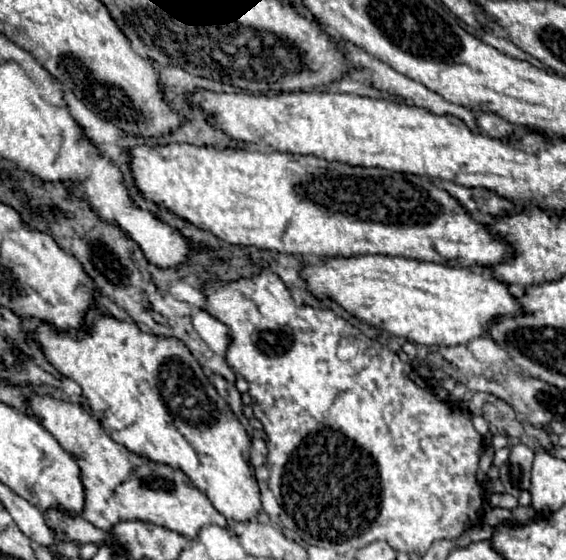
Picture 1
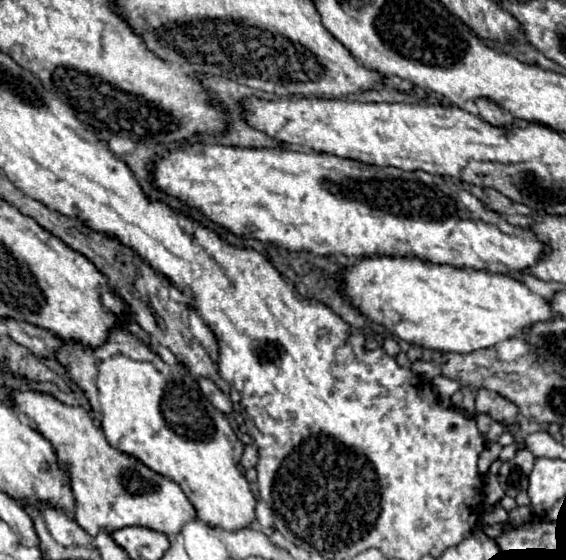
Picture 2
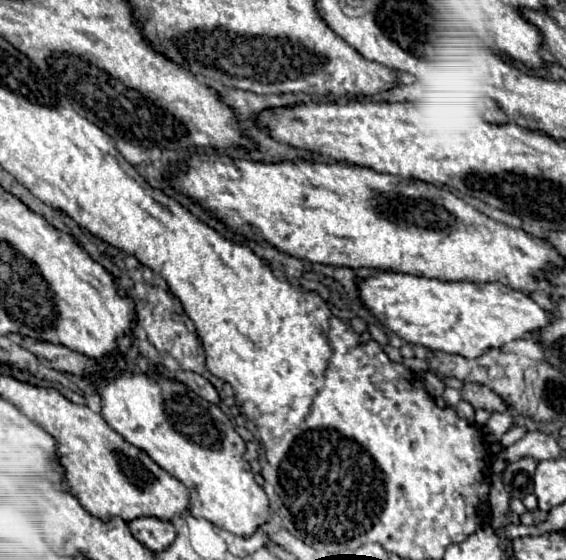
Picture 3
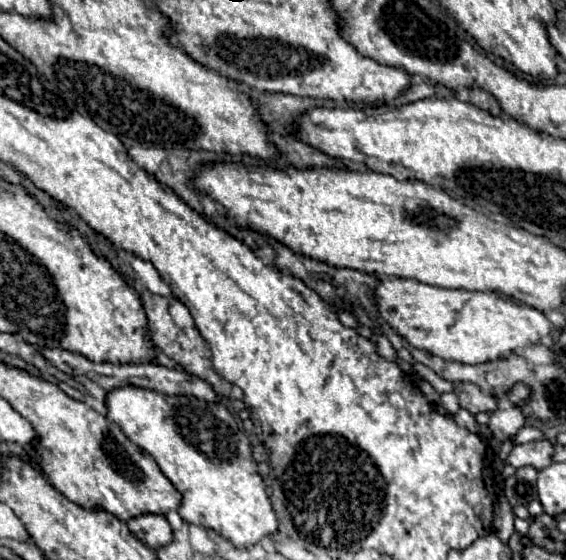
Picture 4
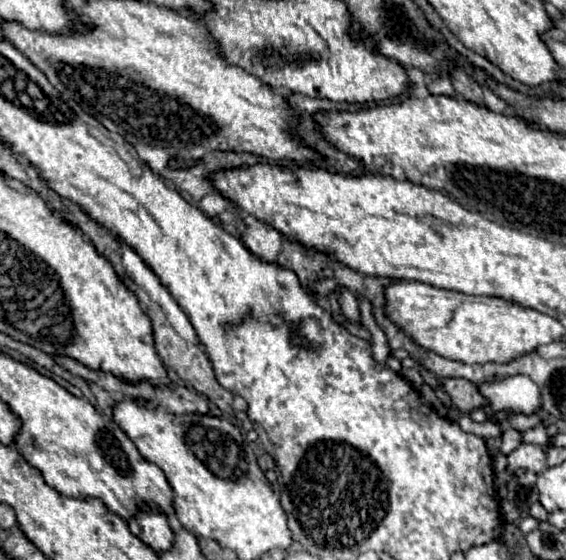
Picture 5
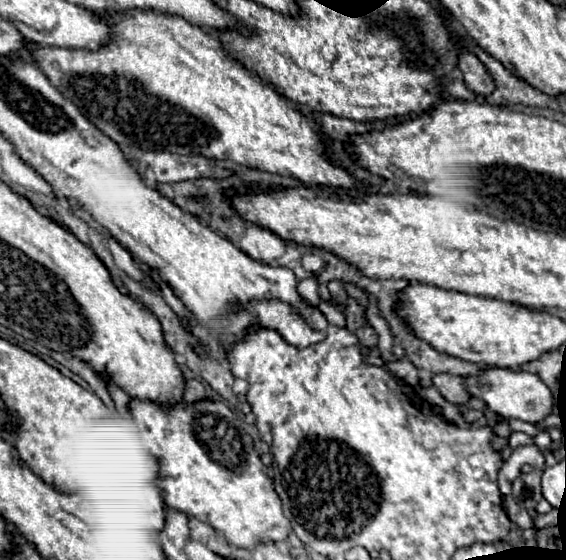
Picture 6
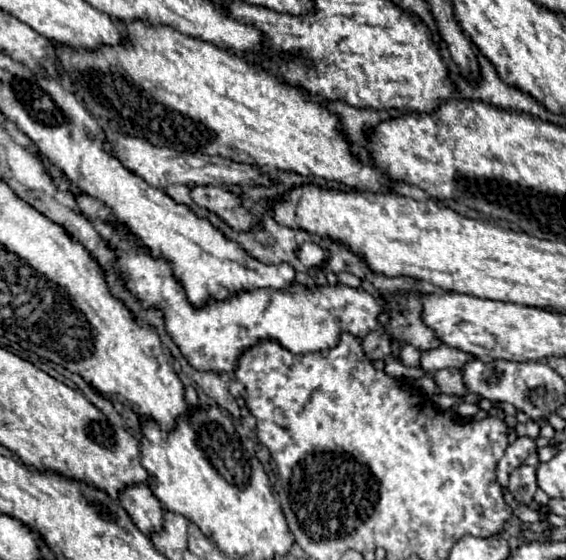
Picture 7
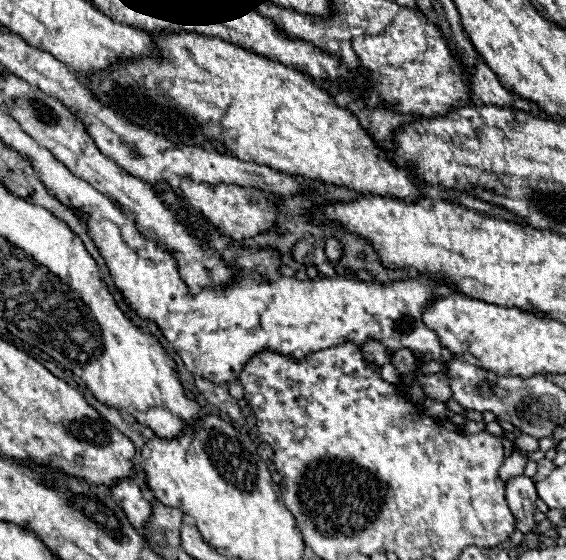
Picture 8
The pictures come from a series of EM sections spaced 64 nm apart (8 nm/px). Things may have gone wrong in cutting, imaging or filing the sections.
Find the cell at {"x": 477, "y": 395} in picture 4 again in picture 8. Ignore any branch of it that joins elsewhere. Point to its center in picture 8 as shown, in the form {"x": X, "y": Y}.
{"x": 435, "y": 386}

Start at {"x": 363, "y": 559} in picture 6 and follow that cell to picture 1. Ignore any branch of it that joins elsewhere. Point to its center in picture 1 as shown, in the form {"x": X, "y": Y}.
{"x": 379, "y": 556}

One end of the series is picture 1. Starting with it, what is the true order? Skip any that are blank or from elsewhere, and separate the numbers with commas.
1, 2, 3, 4, 5, 6, 7, 8

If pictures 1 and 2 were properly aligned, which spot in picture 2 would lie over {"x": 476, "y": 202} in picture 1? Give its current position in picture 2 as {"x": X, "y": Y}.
{"x": 485, "y": 197}

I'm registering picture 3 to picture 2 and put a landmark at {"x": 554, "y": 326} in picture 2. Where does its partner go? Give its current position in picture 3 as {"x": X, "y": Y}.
{"x": 542, "y": 327}

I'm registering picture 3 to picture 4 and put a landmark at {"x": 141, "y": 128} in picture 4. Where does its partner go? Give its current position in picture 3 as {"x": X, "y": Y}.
{"x": 138, "y": 128}

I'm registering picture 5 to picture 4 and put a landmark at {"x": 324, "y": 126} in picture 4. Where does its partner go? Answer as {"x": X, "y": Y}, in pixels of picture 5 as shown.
{"x": 321, "y": 122}

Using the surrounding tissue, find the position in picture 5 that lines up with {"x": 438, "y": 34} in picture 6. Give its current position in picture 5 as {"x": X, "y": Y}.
{"x": 422, "y": 25}

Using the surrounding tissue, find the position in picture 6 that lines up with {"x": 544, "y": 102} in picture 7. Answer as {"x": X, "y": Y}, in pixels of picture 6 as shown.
{"x": 549, "y": 100}

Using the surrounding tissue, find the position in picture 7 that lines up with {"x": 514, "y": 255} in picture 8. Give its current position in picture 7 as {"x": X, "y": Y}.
{"x": 522, "y": 260}

